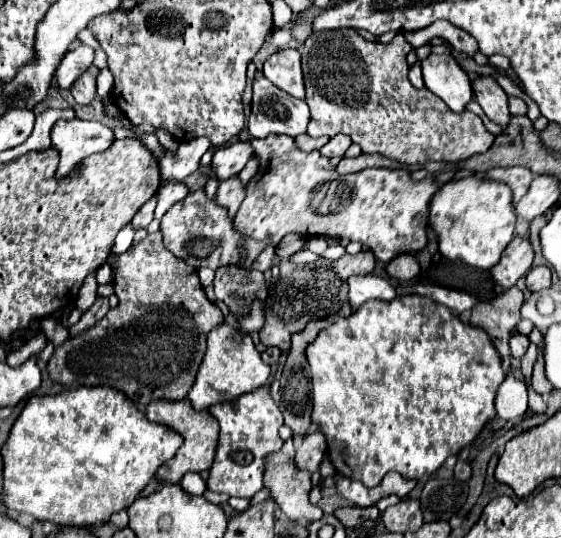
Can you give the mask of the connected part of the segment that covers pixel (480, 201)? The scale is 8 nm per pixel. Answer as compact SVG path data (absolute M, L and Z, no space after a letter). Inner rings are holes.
M463 177L445 183L429 203L429 225L437 233L441 253L447 259L459 259L477 269L491 269L515 231L513 195L507 183L487 177Z

